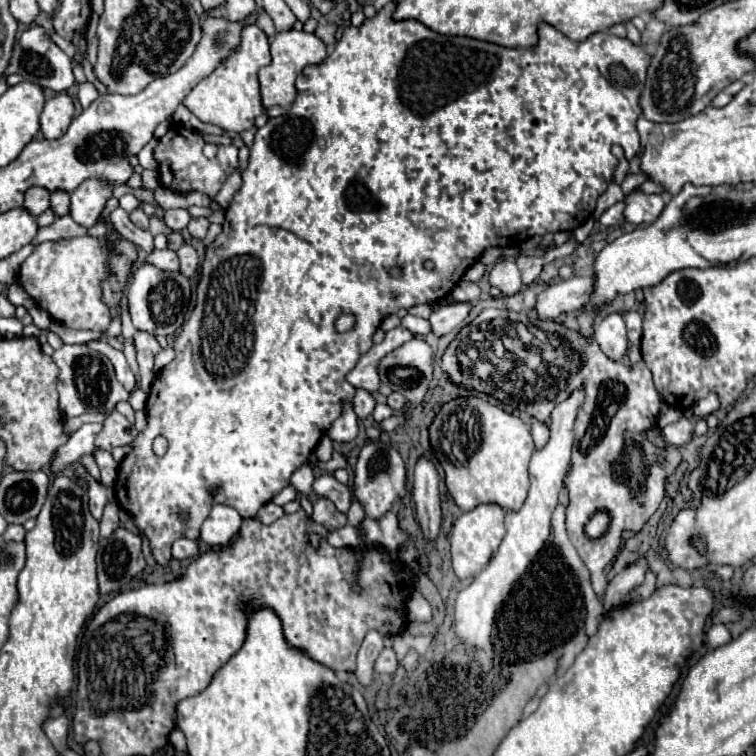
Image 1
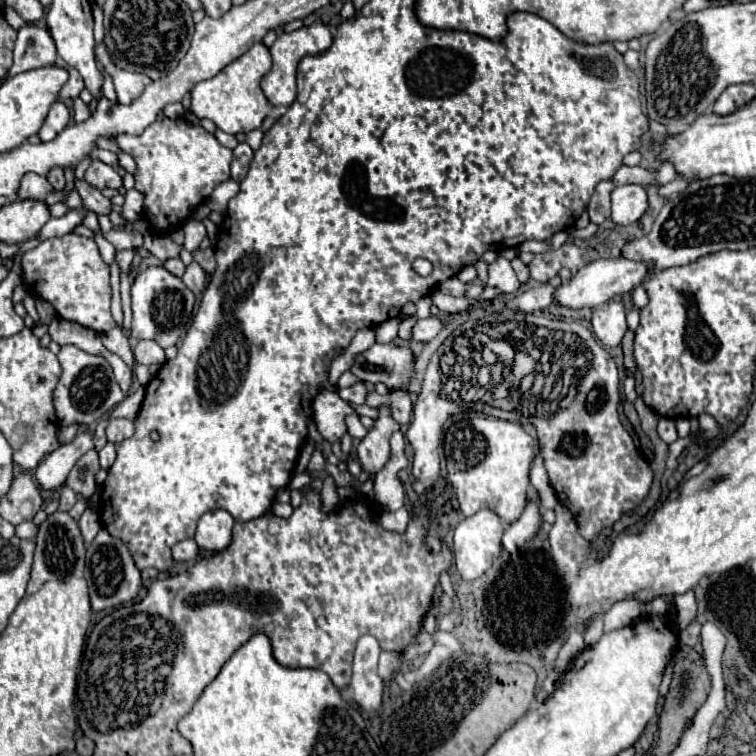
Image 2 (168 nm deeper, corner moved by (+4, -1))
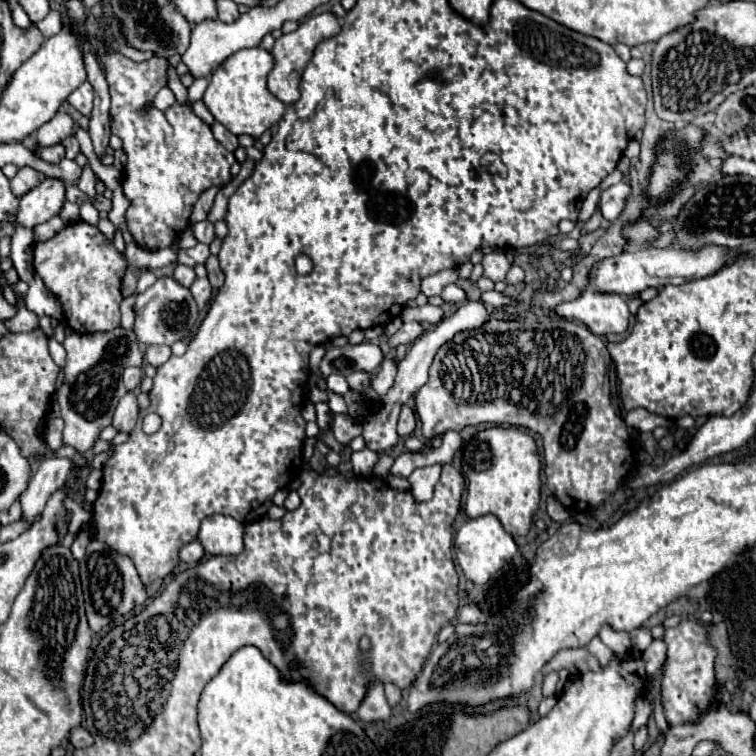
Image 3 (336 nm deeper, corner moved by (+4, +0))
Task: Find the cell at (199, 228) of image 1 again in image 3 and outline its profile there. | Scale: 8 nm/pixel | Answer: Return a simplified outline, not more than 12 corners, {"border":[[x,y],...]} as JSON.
{"border":[[208,219],[192,223],[190,231],[200,243],[212,243],[214,225]]}

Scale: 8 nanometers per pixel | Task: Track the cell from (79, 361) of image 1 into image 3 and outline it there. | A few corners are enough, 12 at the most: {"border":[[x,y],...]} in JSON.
{"border":[[132,331],[70,333],[56,393],[64,443],[88,451],[142,365]]}

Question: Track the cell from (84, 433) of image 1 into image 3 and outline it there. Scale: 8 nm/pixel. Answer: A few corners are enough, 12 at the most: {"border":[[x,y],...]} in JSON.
{"border":[[46,457],[22,493],[28,523],[72,471],[68,457]]}

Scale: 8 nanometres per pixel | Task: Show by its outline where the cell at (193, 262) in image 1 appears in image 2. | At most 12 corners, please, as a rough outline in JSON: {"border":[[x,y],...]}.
{"border":[[194,262],[182,276],[194,294],[204,292],[206,272]]}

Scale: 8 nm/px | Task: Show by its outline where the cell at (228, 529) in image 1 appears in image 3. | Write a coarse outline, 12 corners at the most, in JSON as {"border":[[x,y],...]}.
{"border":[[228,515],[202,521],[198,541],[210,555],[238,555],[244,525]]}

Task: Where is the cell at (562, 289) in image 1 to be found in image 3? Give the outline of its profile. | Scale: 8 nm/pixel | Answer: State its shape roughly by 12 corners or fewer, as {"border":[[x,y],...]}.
{"border":[[642,247],[598,261],[596,293],[648,287],[708,277],[738,253]]}

